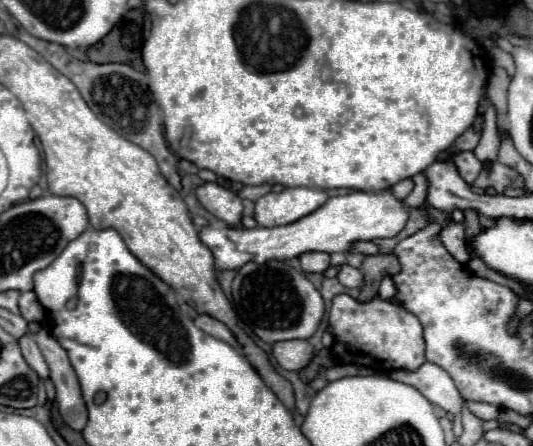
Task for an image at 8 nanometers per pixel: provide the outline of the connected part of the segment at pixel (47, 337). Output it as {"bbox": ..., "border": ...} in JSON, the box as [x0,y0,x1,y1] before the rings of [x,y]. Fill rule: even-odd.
{"bbox":[33,326,87,430],"border":[[[43,326],[37,334],[33,334],[33,340],[39,344],[39,350],[43,352],[47,366],[51,370],[51,380],[57,390],[57,406],[59,406],[61,418],[73,430],[83,430],[87,422],[87,408],[81,398],[79,382],[77,382],[75,370],[71,368],[67,352],[55,340],[55,336],[47,326]]]}

